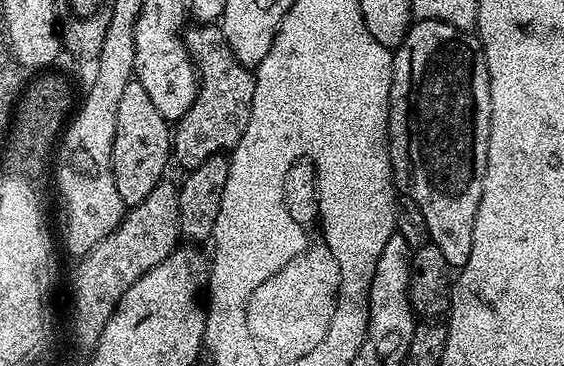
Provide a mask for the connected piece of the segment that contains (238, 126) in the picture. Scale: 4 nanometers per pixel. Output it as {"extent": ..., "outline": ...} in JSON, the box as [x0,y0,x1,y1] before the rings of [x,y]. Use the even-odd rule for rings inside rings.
{"extent":[173,25,255,169],"outline":[[[191,25],[186,28],[187,52],[199,72],[199,92],[185,117],[173,127],[173,159],[183,169],[190,169],[209,161],[214,155],[234,149],[249,125],[249,113],[253,109],[255,72],[245,66],[229,47],[222,26]]]}

